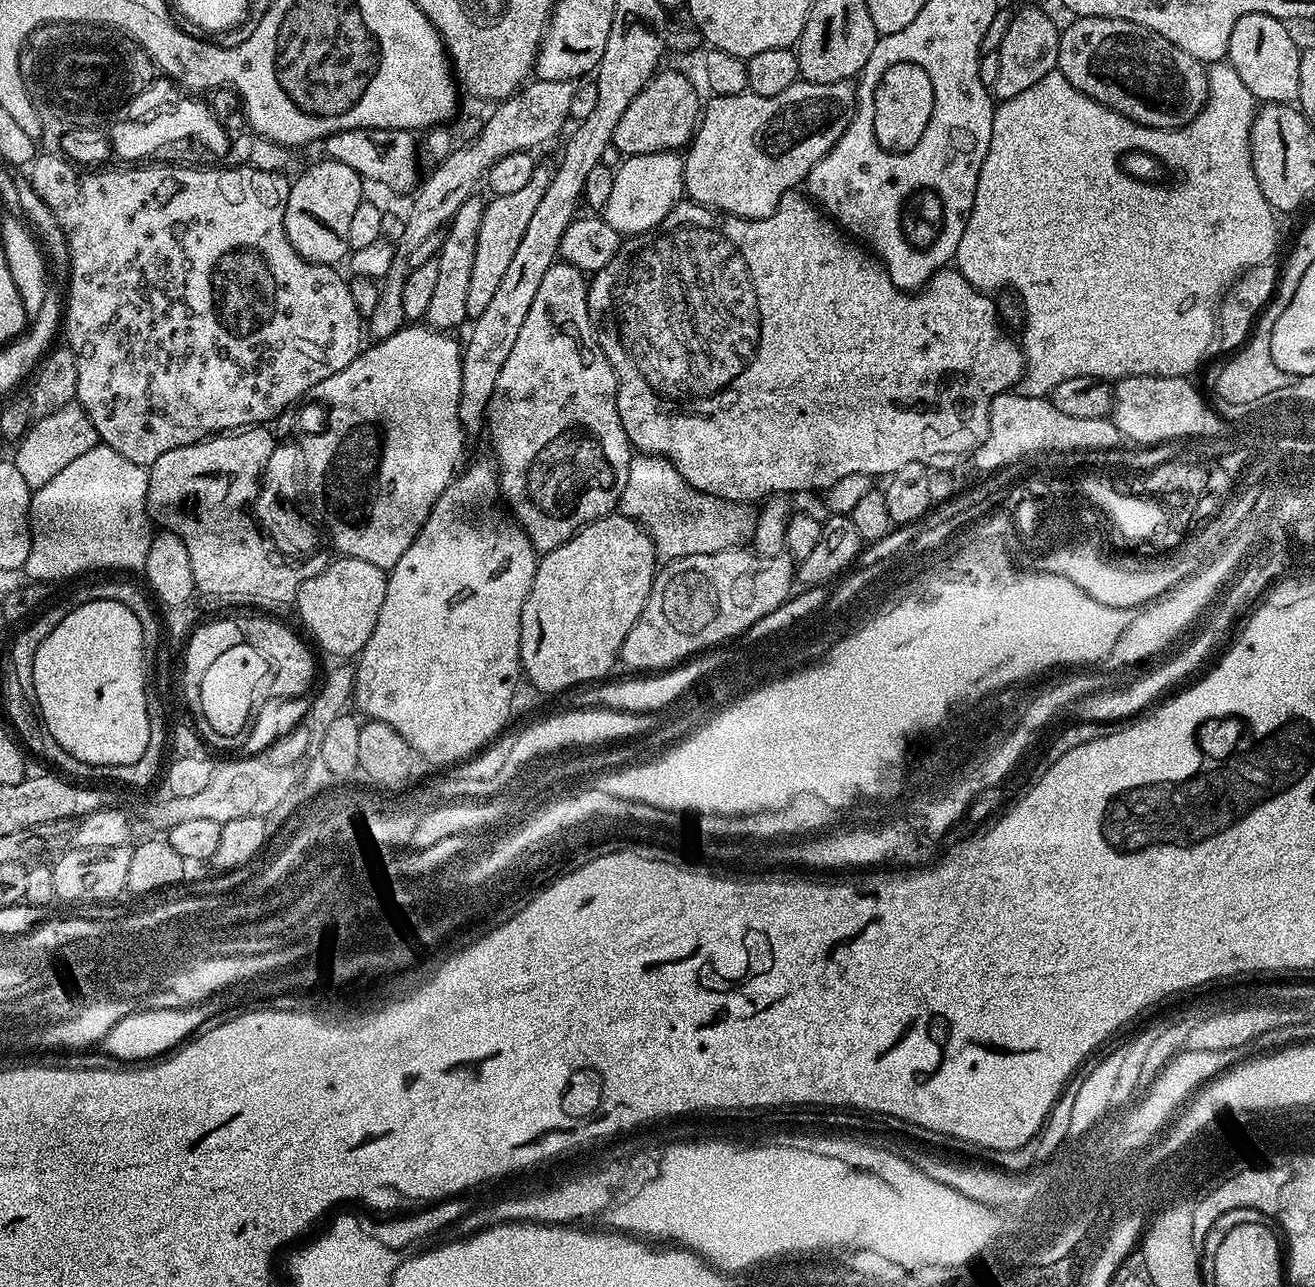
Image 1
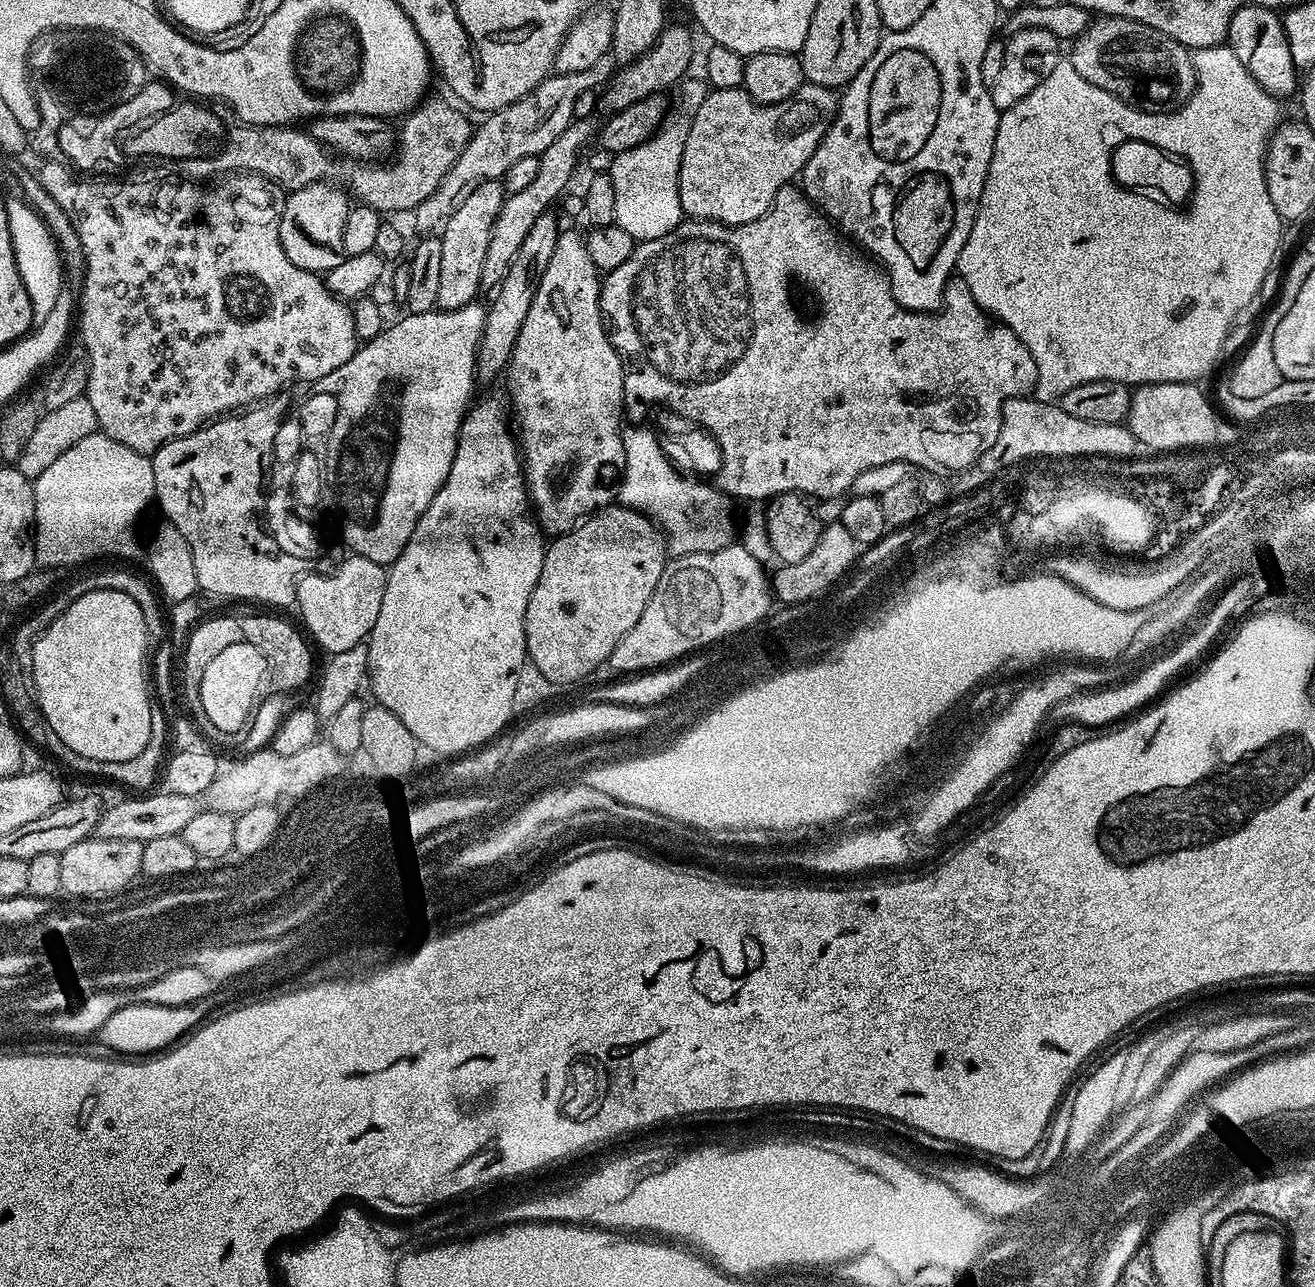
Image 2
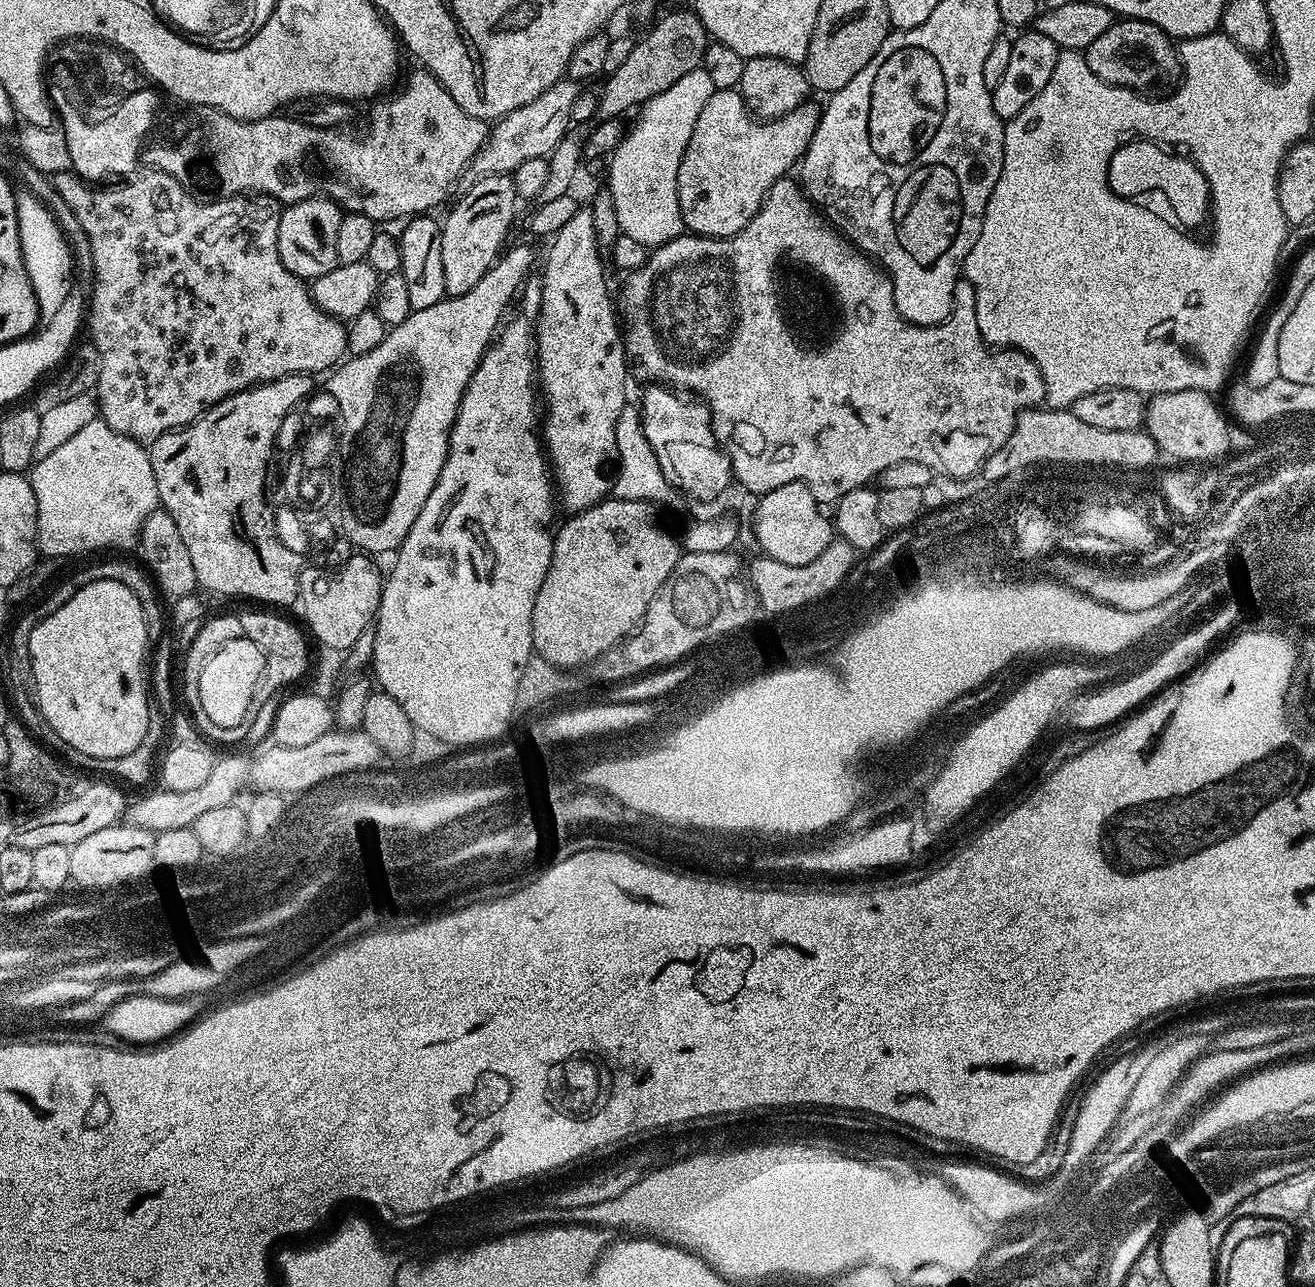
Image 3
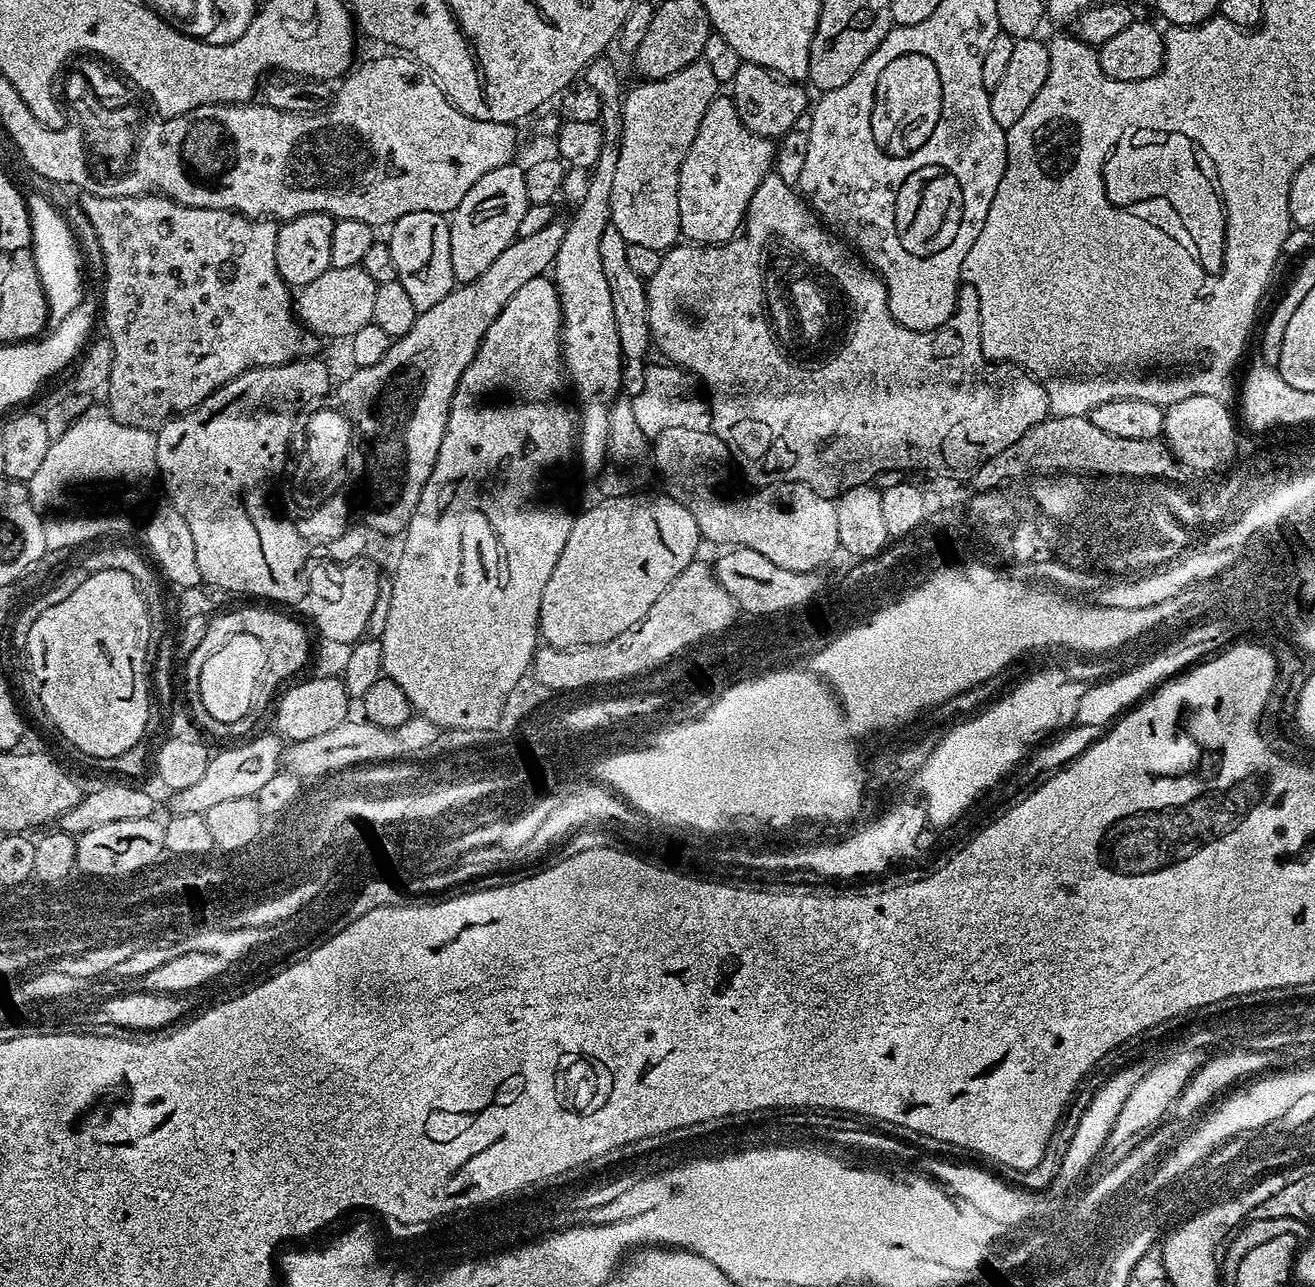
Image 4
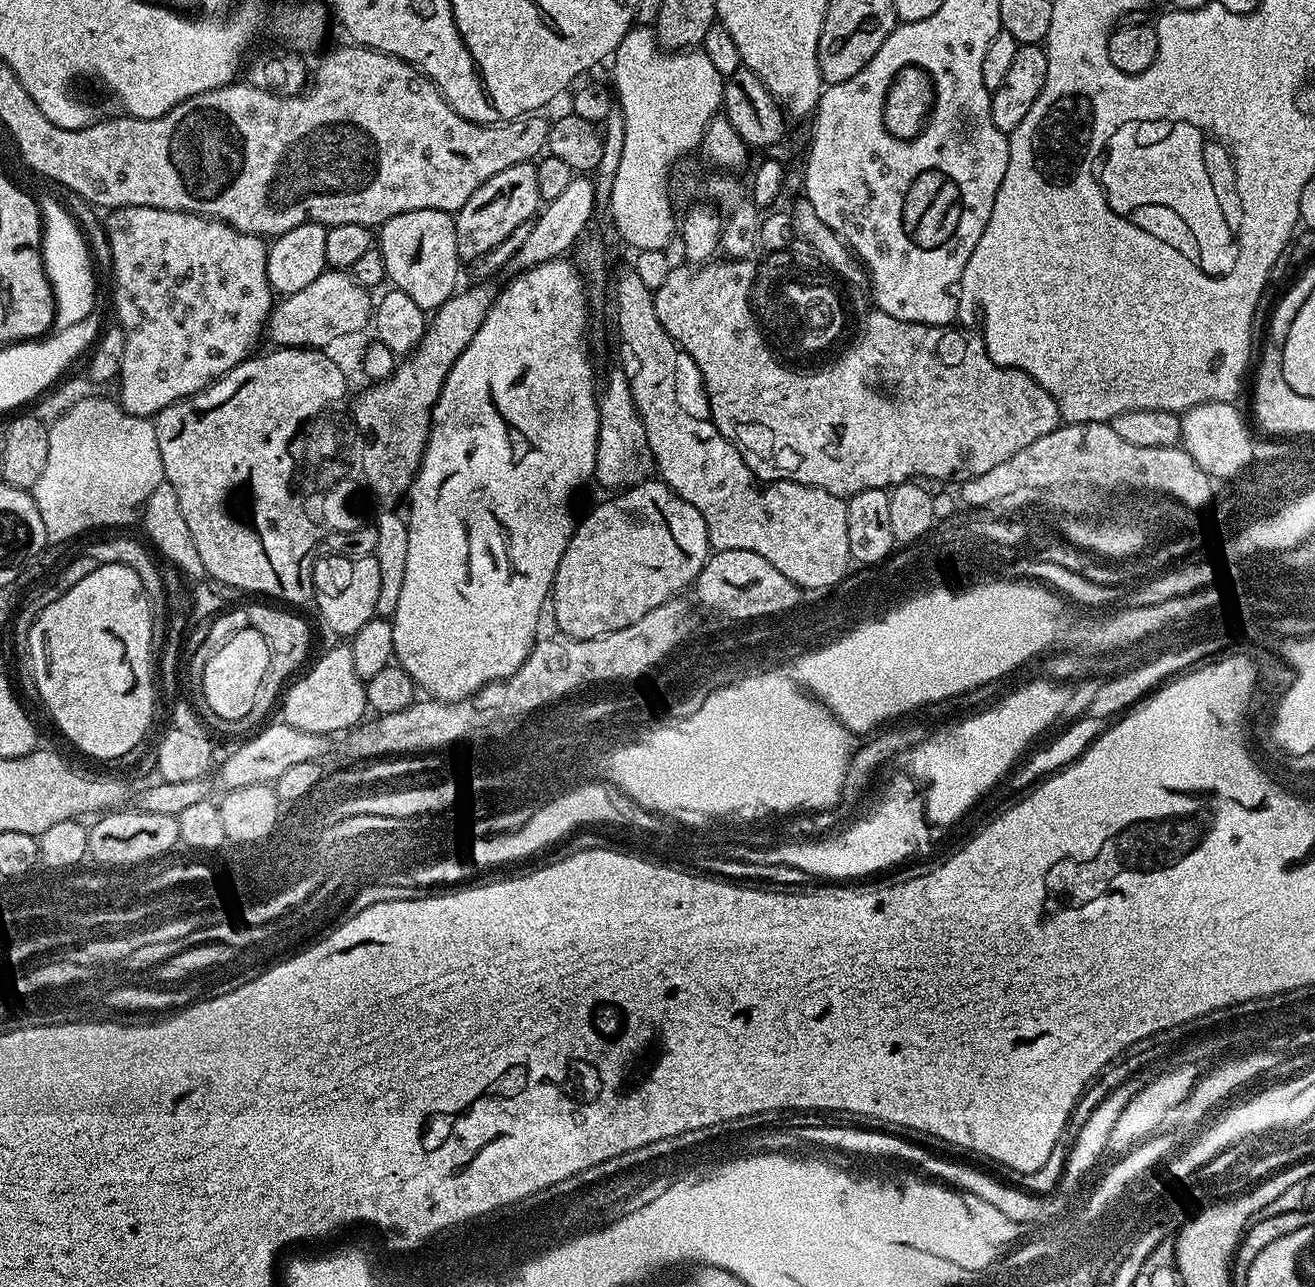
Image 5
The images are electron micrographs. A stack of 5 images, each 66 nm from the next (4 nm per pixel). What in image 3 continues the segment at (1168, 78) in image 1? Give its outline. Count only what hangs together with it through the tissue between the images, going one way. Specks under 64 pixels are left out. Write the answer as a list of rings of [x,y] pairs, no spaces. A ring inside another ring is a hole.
[[[1117,19],[1104,34],[1099,34],[1098,38],[1090,43],[1083,53],[1083,58],[1102,83],[1130,88],[1133,92],[1141,94],[1151,93],[1153,91],[1151,88],[1171,89],[1182,76],[1177,45],[1161,28],[1154,26],[1148,20]]]

